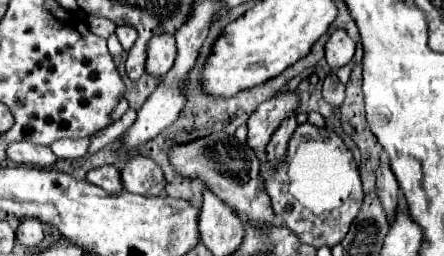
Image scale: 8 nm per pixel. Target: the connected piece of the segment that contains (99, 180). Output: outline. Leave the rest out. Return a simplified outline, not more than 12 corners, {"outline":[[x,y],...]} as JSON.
{"outline":[[112,164],[90,170],[86,180],[118,192],[120,172]]}

